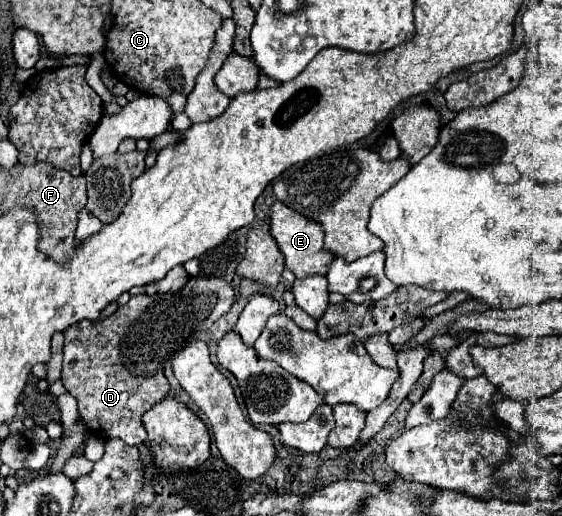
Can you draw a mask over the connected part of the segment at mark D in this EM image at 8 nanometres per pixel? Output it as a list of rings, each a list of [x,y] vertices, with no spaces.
[[[192,277],[192,279],[190,279],[180,291],[176,291],[176,293],[132,295],[130,301],[128,301],[126,305],[118,307],[112,315],[108,315],[108,317],[104,317],[104,319],[98,319],[98,321],[78,321],[78,323],[70,325],[70,327],[64,331],[66,343],[64,343],[62,383],[64,383],[66,391],[68,391],[70,395],[76,397],[76,401],[78,401],[78,411],[80,411],[80,419],[86,423],[90,435],[96,437],[96,439],[102,439],[102,441],[104,441],[104,439],[118,437],[118,439],[122,439],[122,441],[128,443],[128,445],[144,443],[144,441],[146,441],[146,429],[144,429],[144,425],[142,425],[140,419],[142,419],[142,415],[144,415],[146,409],[150,409],[150,407],[154,407],[156,403],[160,403],[160,401],[166,397],[166,393],[168,393],[168,381],[166,381],[166,377],[164,377],[164,363],[172,357],[174,349],[182,349],[182,347],[192,339],[194,333],[198,333],[198,331],[208,331],[208,329],[210,329],[210,327],[212,327],[212,325],[214,325],[214,323],[232,307],[234,299],[236,299],[236,297],[234,297],[234,289],[232,289],[224,279],[214,279],[214,277]]]

